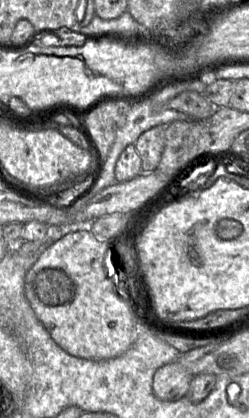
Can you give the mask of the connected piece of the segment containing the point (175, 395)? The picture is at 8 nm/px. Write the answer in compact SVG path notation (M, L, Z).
M177 359L157 369L153 376L153 393L160 400L178 400L188 393L193 377Z

